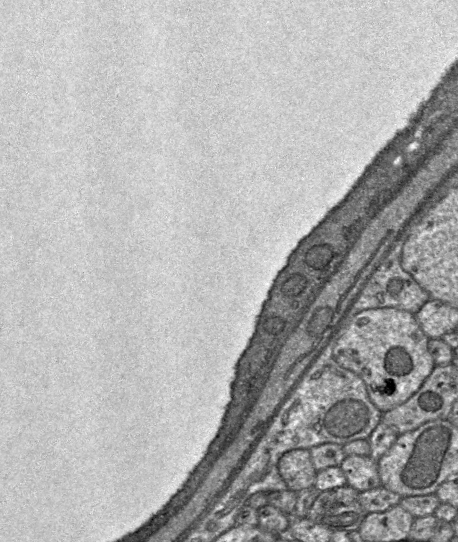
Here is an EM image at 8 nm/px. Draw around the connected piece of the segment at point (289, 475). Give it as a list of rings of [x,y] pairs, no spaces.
[[[293,449],[279,459],[278,470],[289,490],[296,493],[314,487],[317,477],[309,449]]]

